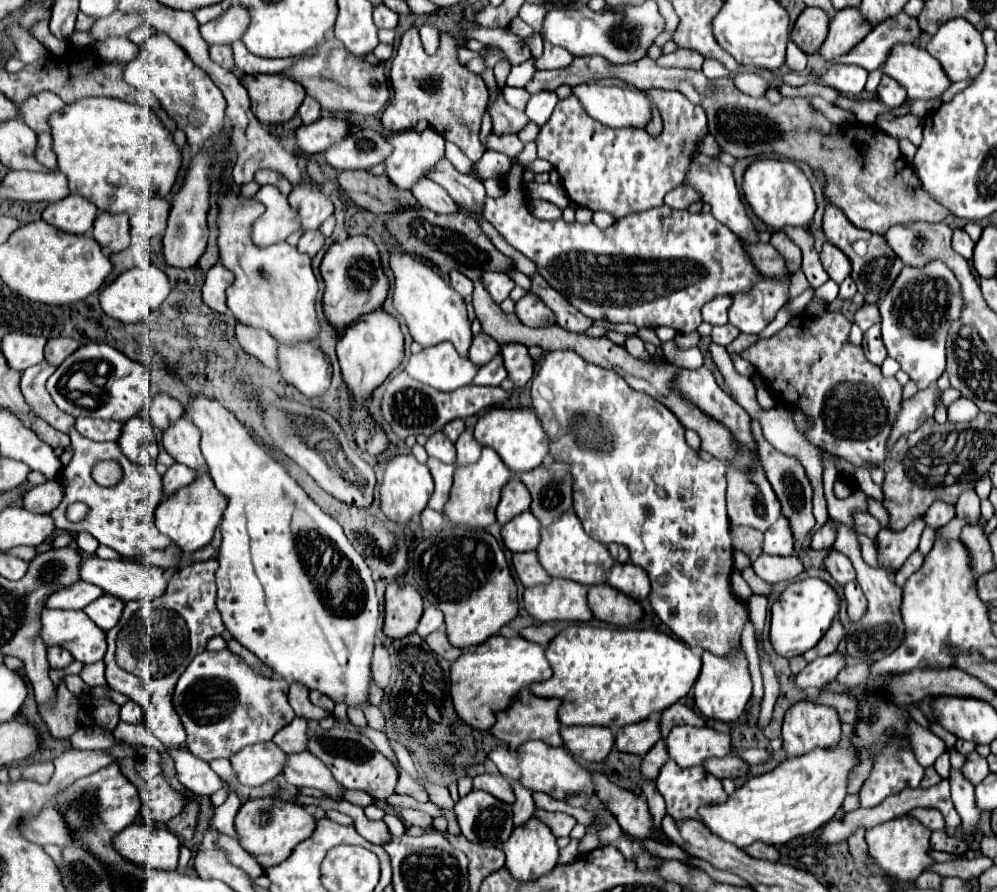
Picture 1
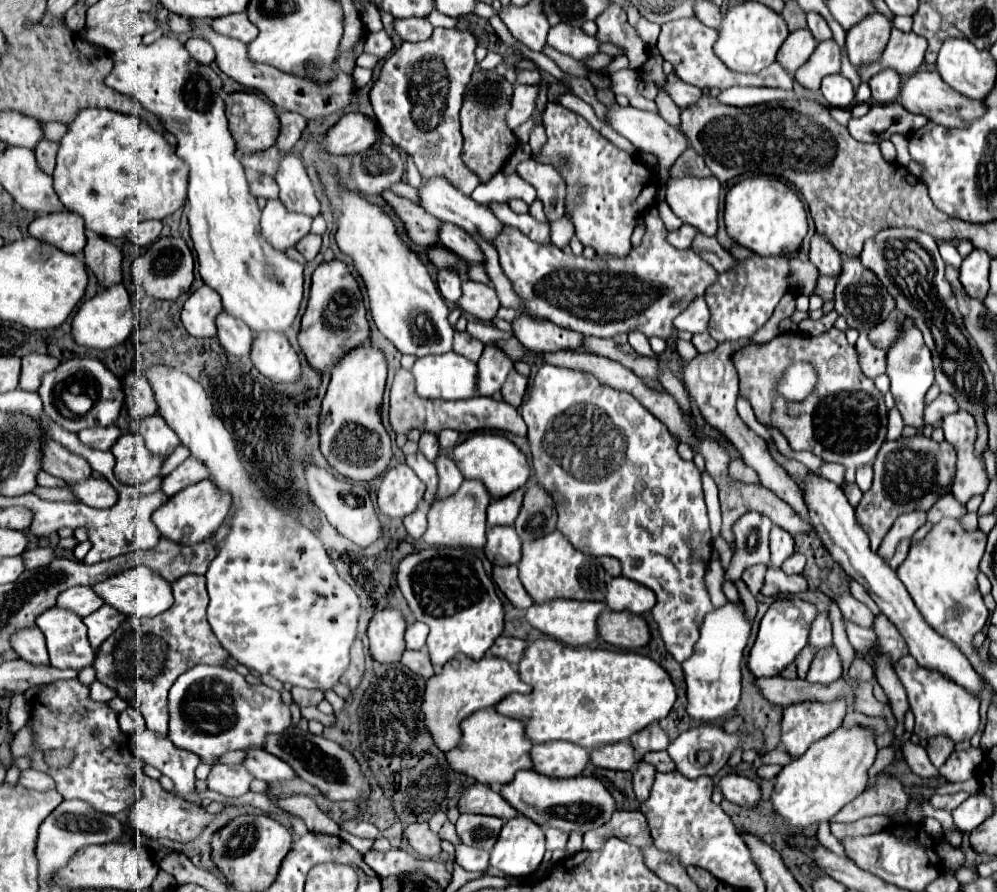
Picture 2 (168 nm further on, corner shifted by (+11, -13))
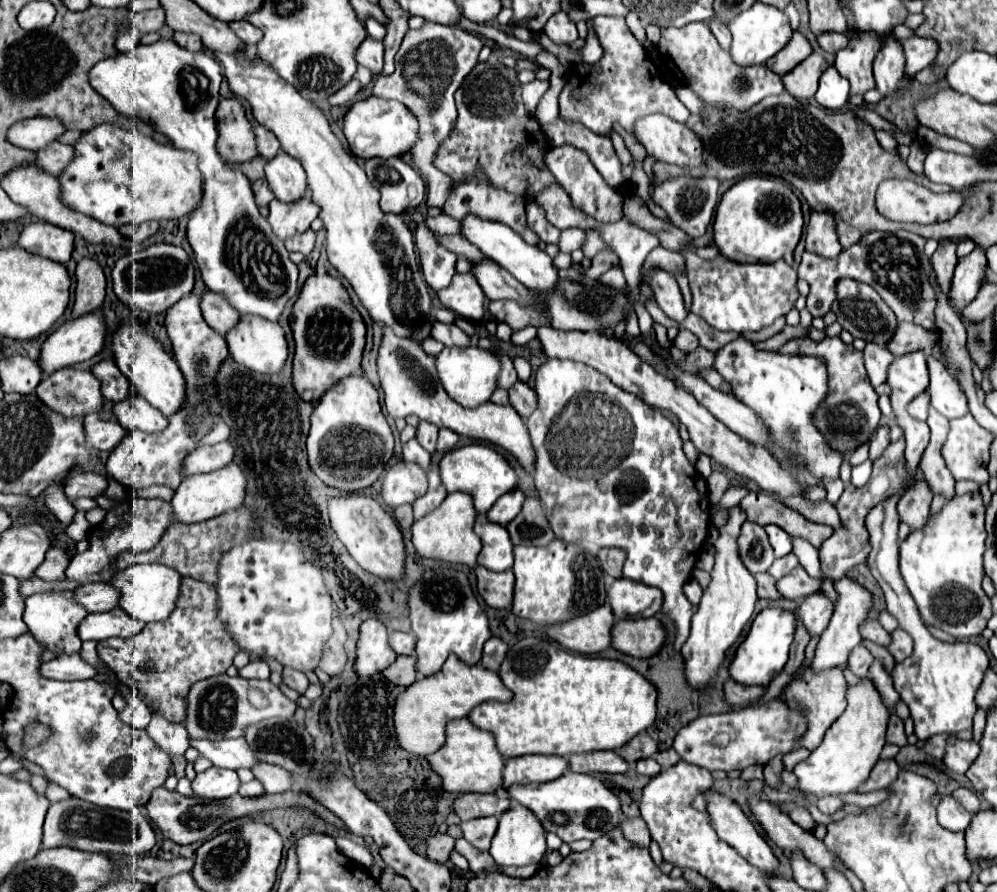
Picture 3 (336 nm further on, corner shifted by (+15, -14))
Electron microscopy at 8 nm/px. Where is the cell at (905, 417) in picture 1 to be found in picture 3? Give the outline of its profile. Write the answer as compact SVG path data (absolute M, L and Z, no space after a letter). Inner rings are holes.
M928 357L928 371L930 371L928 393L932 397L932 407L940 411L940 415L944 415L946 419L964 417L968 413L968 403L954 375L946 371L942 361L936 361L932 357Z

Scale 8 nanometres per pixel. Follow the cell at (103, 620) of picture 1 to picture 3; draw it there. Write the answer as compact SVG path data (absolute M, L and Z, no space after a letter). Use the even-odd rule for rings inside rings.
M120 607L104 613L90 613L82 619L78 633L82 641L104 641L110 637L132 637L144 629L144 623L132 619Z

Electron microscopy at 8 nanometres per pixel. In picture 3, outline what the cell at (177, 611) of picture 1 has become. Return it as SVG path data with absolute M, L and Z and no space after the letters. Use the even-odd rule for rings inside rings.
M182 577L176 609L168 619L146 623L144 631L130 639L112 637L98 643L100 659L116 673L116 677L138 695L150 699L152 713L164 715L164 719L172 723L180 723L186 715L184 695L190 685L210 675L226 673L238 651L238 645L216 617L214 585L192 577Z

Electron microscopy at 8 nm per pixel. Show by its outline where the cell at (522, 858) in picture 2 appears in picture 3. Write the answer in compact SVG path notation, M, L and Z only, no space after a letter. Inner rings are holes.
M512 805L502 817L492 839L490 855L498 865L530 865L540 863L546 853L544 827L532 811Z

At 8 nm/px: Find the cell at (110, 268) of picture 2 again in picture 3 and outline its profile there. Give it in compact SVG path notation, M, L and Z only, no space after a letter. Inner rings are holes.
M84 257L78 261L76 267L76 303L74 303L74 315L86 315L90 311L96 311L102 307L106 297L106 277L104 269L98 261Z

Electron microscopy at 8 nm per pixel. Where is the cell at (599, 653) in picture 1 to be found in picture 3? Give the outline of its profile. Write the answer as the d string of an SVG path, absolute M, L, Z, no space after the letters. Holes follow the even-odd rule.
M538 637L522 639L510 651L498 675L502 677L506 687L514 691L514 699L508 703L498 703L498 701L482 703L480 707L468 713L468 719L476 727L488 729L496 735L498 751L506 759L528 755L528 753L570 757L574 753L620 749L634 735L648 729L656 719L656 687L652 687L648 679L644 679L638 671L634 671L622 661L570 653Z

